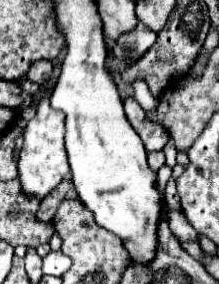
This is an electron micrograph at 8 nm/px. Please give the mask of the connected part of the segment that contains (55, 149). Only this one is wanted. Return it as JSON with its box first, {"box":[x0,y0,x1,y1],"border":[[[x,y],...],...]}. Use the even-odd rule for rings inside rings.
{"box":[17,95,70,199],"border":[[[48,95],[40,99],[36,117],[28,121],[24,129],[24,145],[22,145],[22,157],[17,164],[20,173],[20,185],[22,191],[30,197],[44,199],[70,171],[66,149],[64,149],[64,115],[62,111],[56,111],[48,105]]]}

